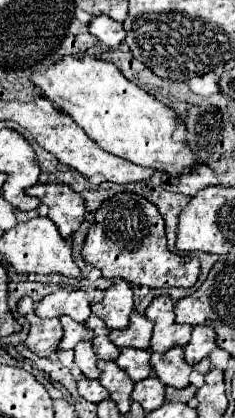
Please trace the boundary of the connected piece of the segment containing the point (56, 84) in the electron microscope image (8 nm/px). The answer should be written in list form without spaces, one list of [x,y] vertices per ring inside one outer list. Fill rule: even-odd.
[[[68,55],[44,73],[34,73],[30,81],[40,87],[42,95],[62,113],[70,115],[90,139],[112,155],[170,175],[180,175],[198,163],[186,143],[172,141],[172,133],[178,125],[174,111],[128,81],[114,63],[96,57],[78,59]]]

